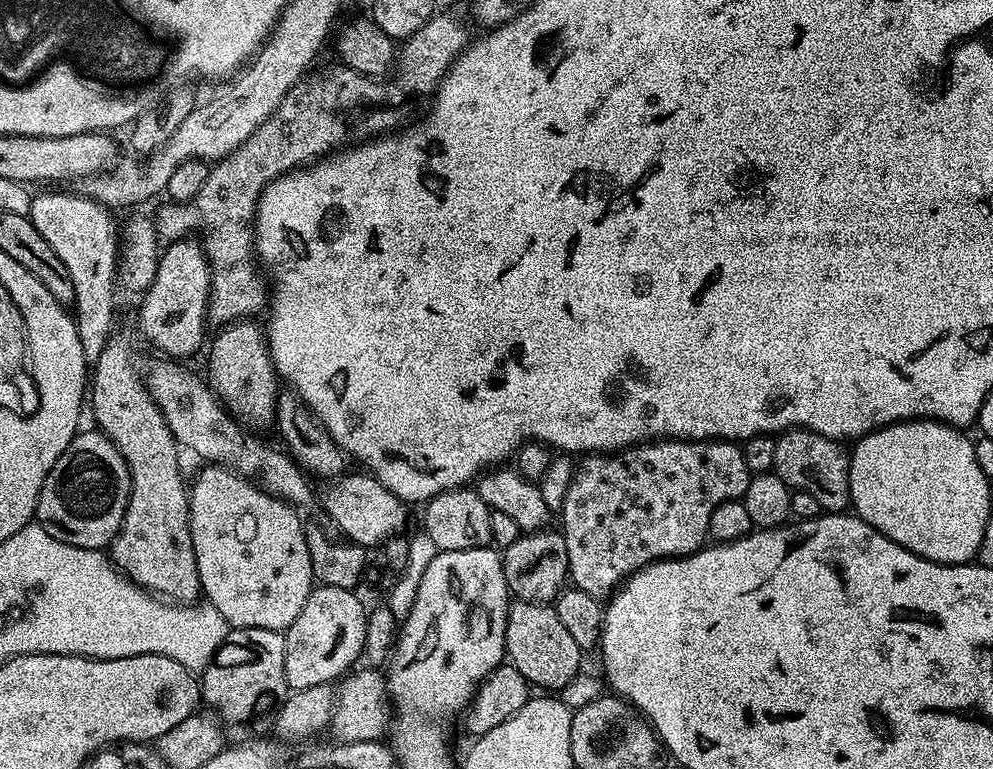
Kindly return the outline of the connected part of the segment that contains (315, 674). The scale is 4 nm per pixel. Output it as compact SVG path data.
M313 587L310 598L306 598L306 606L302 606L302 614L298 614L298 618L294 618L294 622L283 633L285 682L289 689L339 681L363 654L364 643L368 640L368 616L364 613L363 602L356 595L351 588Z

